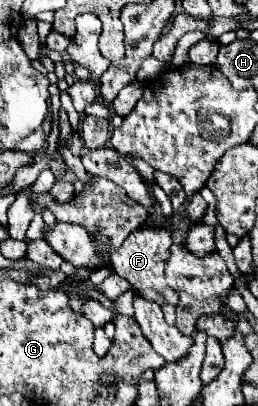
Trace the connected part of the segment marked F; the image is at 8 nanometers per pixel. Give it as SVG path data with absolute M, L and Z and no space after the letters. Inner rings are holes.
M143 228L135 230L127 236L127 240L121 244L117 252L111 254L111 268L115 274L125 278L135 292L141 296L155 300L157 304L173 302L173 294L167 292L169 286L163 280L163 260L169 256L169 246L173 244L169 232L165 228Z

